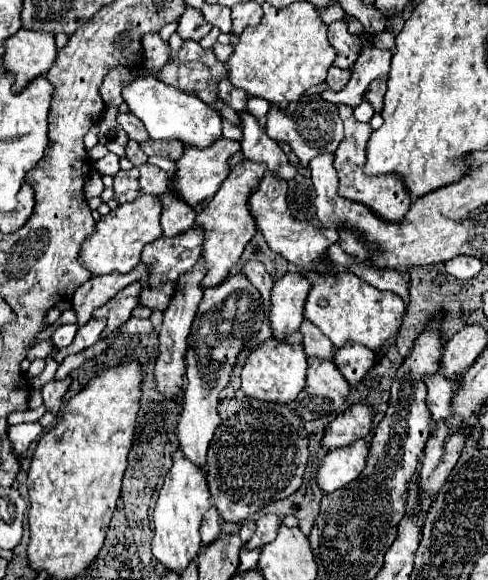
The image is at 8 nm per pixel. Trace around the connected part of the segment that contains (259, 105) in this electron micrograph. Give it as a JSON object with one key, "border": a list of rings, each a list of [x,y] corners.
{"border":[[[251,97],[249,103],[247,103],[247,111],[259,121],[259,127],[265,127],[269,107],[271,107],[271,105],[269,105],[265,99],[259,99],[259,97]]]}

